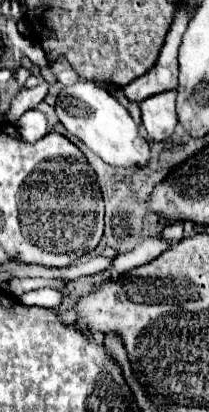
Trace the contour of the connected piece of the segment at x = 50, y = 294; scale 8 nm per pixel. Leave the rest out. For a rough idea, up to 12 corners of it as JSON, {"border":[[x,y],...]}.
{"border":[[40,288],[18,298],[26,306],[58,306],[62,294]]}

